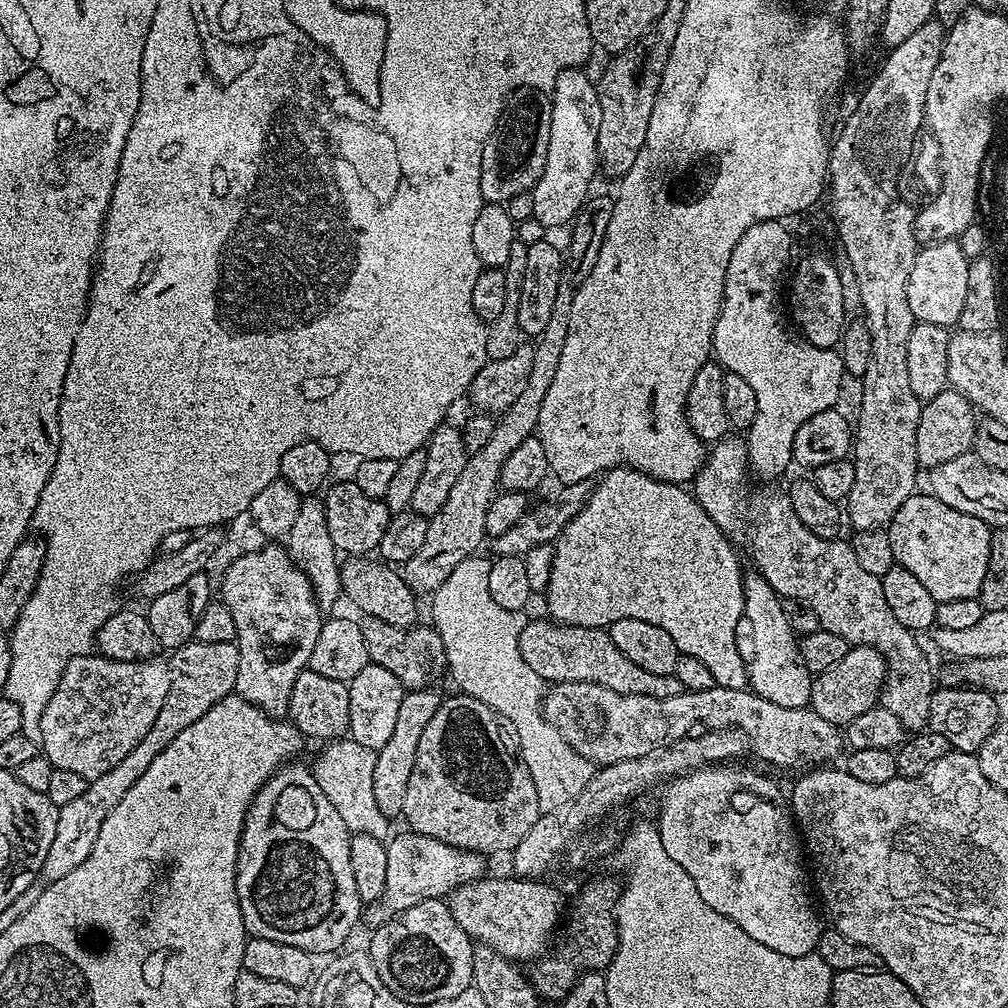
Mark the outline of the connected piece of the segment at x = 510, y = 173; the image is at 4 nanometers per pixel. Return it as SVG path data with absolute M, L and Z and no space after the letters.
M520 88L504 101L504 109L500 112L494 130L486 138L482 150L482 174L480 175L480 193L489 204L507 205L510 198L517 194L531 192L532 187L542 178L542 170L546 166L546 146L550 146L550 110L551 99L543 91L535 88Z

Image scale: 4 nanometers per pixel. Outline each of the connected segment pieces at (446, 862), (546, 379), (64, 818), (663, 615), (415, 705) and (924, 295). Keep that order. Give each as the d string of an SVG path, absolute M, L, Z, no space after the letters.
M403 830L387 841L386 850L386 890L380 900L367 905L366 916L373 920L373 925L379 926L385 920L397 916L399 912L410 910L410 906L418 906L418 902L438 900L447 897L458 886L469 884L472 880L481 879L485 875L485 857L478 852L467 852L465 848L455 848L446 842L438 842L438 838L430 838L426 834L418 834L411 830Z
M561 279L558 290L554 294L554 310L550 310L550 318L546 321L546 330L535 337L532 349L532 369L526 382L526 390L518 394L518 399L496 420L496 428L490 434L490 442L482 446L482 450L469 455L466 466L462 466L462 474L458 474L458 482L450 486L450 494L446 502L442 502L442 510L434 514L428 522L426 538L418 549L418 554L402 565L402 575L408 587L417 594L435 592L458 562L473 555L480 543L486 540L486 506L490 506L492 497L498 491L502 462L514 452L515 447L526 442L526 438L536 432L538 414L542 410L542 398L546 398L546 390L550 390L550 382L554 382L554 370L558 370L558 358L562 358L562 346L566 338L566 330L570 326L570 309L573 305L575 285Z
M195 638L189 644L184 644L167 657L168 673L170 674L170 690L166 693L166 702L162 702L162 710L158 710L158 718L154 718L154 726L150 726L150 734L114 766L114 770L106 770L102 778L94 778L88 781L88 789L80 797L74 798L74 802L66 802L58 814L58 830L54 834L54 842L50 846L50 854L46 854L46 862L42 869L45 881L51 882L58 878L66 878L70 870L75 870L90 858L90 850L94 850L94 842L98 839L98 830L102 830L102 822L126 798L130 786L146 774L150 762L186 730L193 722L198 722L210 706L222 702L222 698L233 695L236 691L236 679L238 678L238 650L235 643L226 642L202 642Z
M609 468L595 481L594 487L589 491L588 501L570 518L570 522L560 531L554 541L552 549L552 565L548 575L547 615L557 624L569 624L570 626L590 626L591 628L607 629L619 620L641 620L650 622L654 626L662 626L670 638L674 638L674 646L678 646L681 654L699 658L710 674L714 674L714 682L717 688L748 688L748 665L746 656L740 653L740 644L736 641L736 631L742 628L744 620L744 572L740 568L740 560L736 557L733 541L725 536L724 531L702 510L702 506L696 501L695 495L687 487L679 484L667 484L647 476L645 472L638 472L635 468Z
M435 687L414 688L405 691L402 706L398 710L398 719L394 731L390 734L390 742L382 746L376 753L374 762L374 799L378 810L389 818L399 817L406 806L406 785L410 783L410 770L414 770L414 758L418 754L418 738L422 738L422 730L438 710L442 699L441 693L435 692Z
M959 239L939 240L937 244L924 244L914 258L914 270L910 270L910 282L906 282L906 302L910 302L910 314L918 322L930 322L934 326L956 326L960 323L962 306L966 303L966 282L970 261L962 254Z

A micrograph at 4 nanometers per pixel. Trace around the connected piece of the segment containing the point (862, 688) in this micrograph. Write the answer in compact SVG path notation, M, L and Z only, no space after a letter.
M865 644L849 647L847 654L837 664L815 673L810 705L812 712L818 714L818 718L826 718L826 722L837 726L854 722L858 714L866 714L866 710L879 705L880 692L884 689L887 673L888 667L878 650Z

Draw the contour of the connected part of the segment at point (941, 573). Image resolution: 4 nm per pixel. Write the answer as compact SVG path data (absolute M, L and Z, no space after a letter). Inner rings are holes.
M914 494L898 506L886 531L896 564L910 570L937 604L954 602L954 598L977 598L990 562L990 538L993 529L982 518L962 514L946 506L931 494Z

